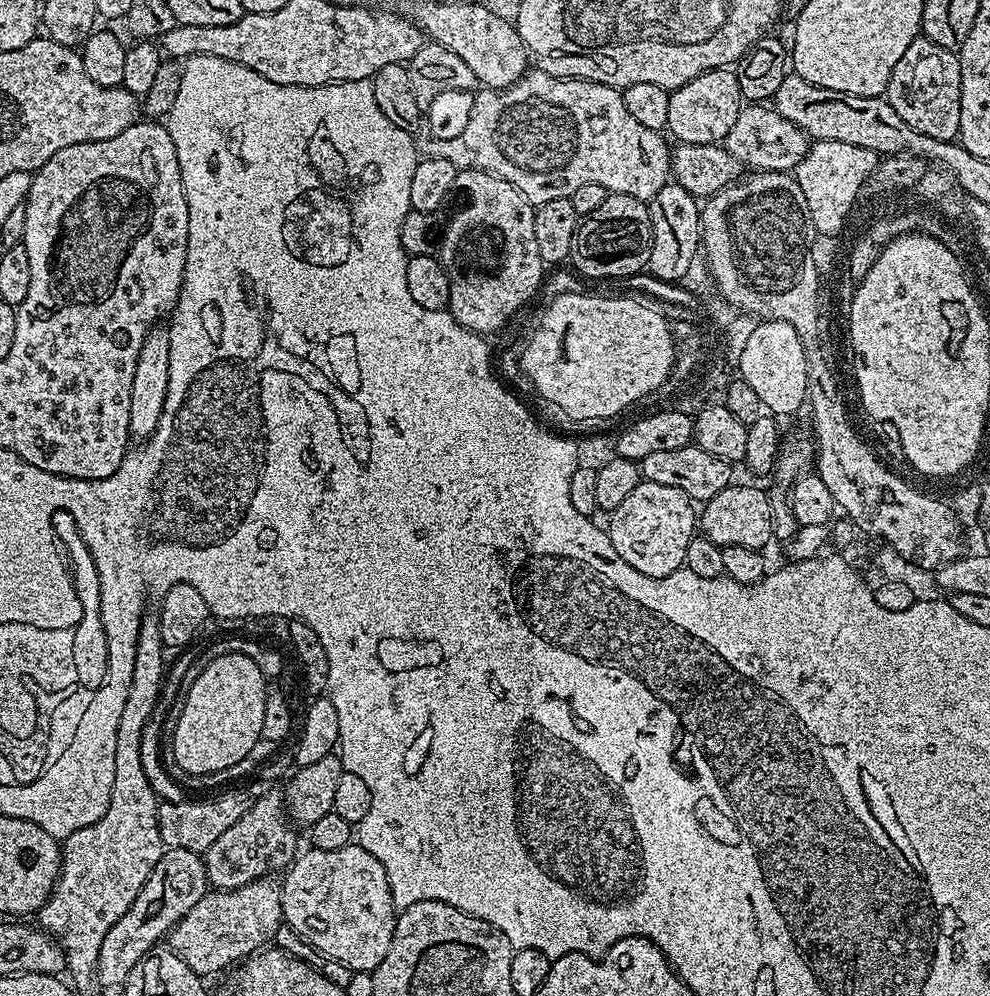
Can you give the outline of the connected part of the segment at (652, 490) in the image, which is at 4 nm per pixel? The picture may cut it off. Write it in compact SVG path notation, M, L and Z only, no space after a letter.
M641 479L638 486L607 517L606 531L614 550L638 574L646 574L650 578L666 578L666 574L674 574L678 569L684 567L686 558L686 546L690 546L692 537L698 532L698 512L692 509L694 502L682 490L674 490L674 486L658 486L658 482L650 482Z

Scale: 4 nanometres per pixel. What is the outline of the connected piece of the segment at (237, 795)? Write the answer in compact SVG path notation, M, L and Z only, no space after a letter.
M240 786L225 787L223 790L209 795L207 797L209 800L202 800L206 798L192 798L196 800L163 801L158 810L158 834L162 834L162 842L165 849L194 850L203 854L207 848L214 846L214 841L230 826L234 826L234 822L238 822L238 818L242 818L242 814L246 814L246 810L250 810L250 806L252 805L253 797L251 795L247 796L242 789L236 787Z

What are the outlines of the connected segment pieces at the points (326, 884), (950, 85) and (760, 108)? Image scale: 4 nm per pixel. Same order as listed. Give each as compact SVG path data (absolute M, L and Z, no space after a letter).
M355 842L342 846L342 850L309 847L307 851L301 851L283 873L285 876L280 884L280 905L284 923L289 924L293 932L319 955L321 952L321 957L342 962L342 966L350 966L352 973L373 972L382 958L386 958L386 950L390 950L398 915L390 894L386 870L382 870L382 862L378 862L374 854L362 850Z
M921 34L916 37L914 42L910 42L906 54L902 54L898 66L894 66L894 74L890 74L886 99L890 102L890 106L894 106L898 118L902 118L902 122L906 122L906 126L918 130L918 134L926 134L930 138L952 142L960 135L961 86L959 55L953 49L943 48L930 42Z
M752 102L741 107L738 122L730 126L730 134L722 142L730 155L745 169L757 172L792 172L807 154L810 138L794 122L786 122L775 107Z

